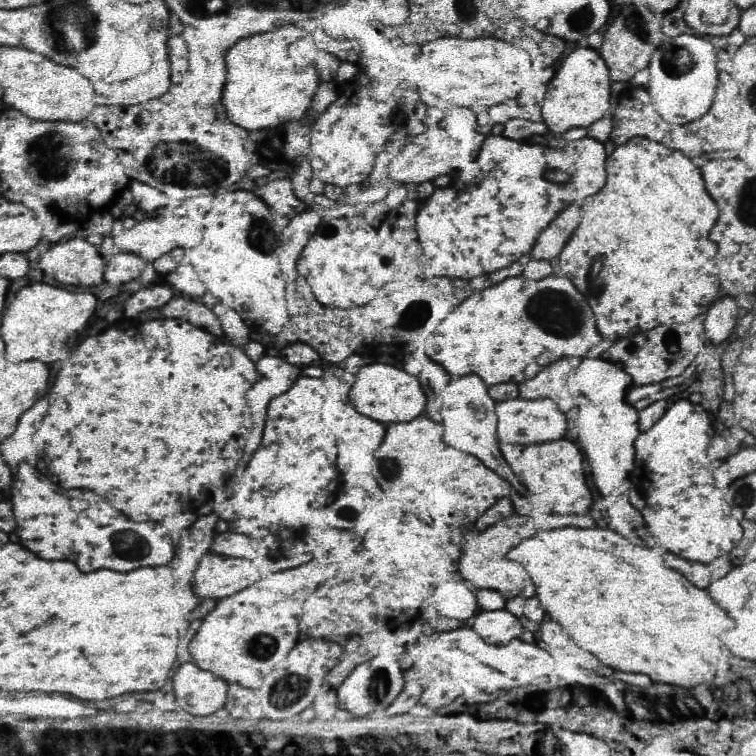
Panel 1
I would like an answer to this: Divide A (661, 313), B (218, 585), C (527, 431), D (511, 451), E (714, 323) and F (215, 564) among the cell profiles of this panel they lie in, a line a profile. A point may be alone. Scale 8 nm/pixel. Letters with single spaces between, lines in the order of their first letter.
A
B F
C
D
E

